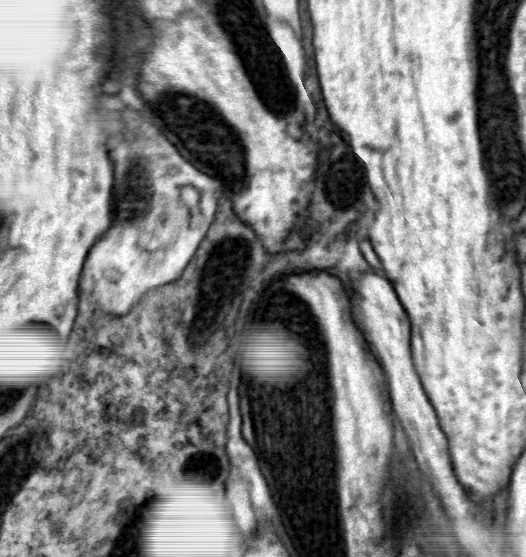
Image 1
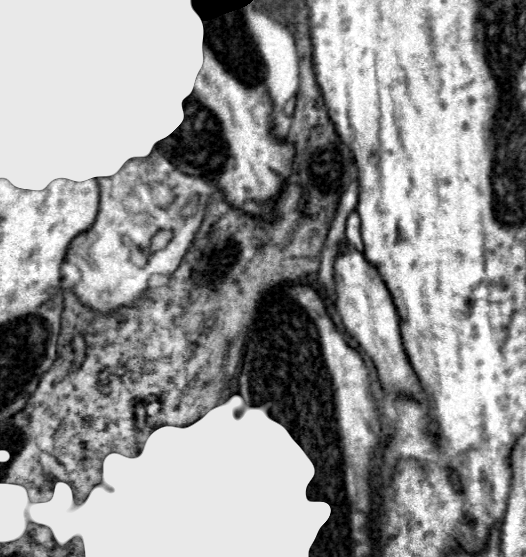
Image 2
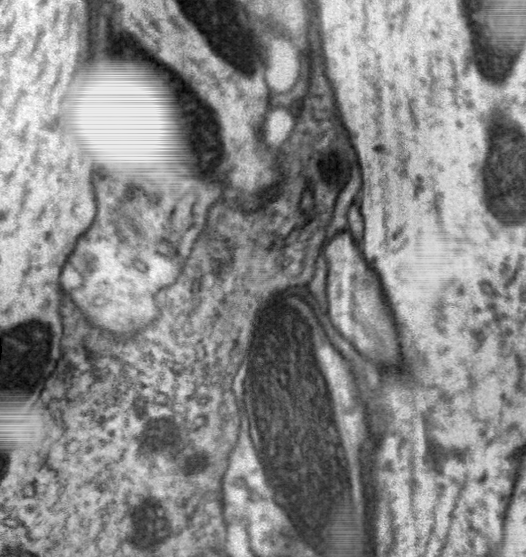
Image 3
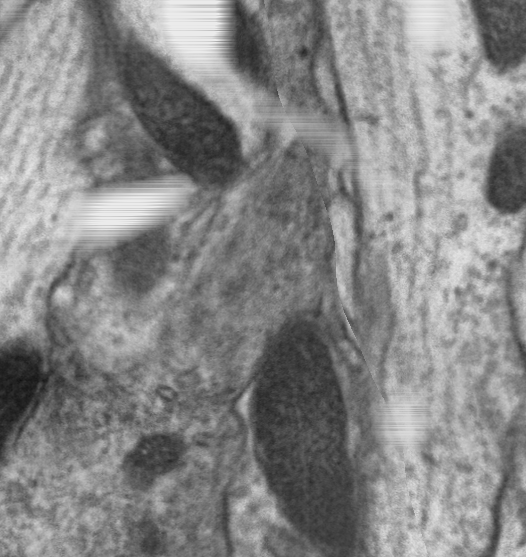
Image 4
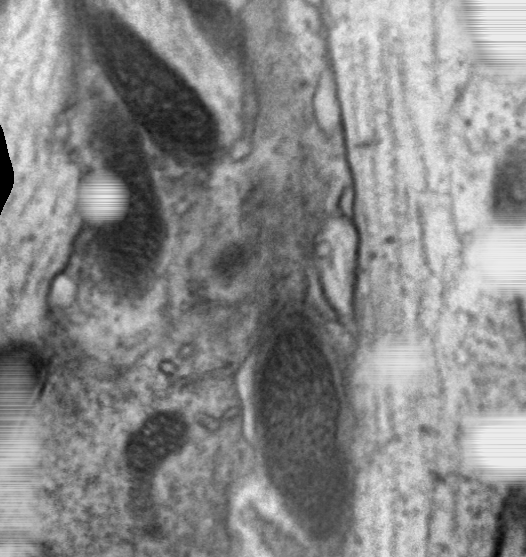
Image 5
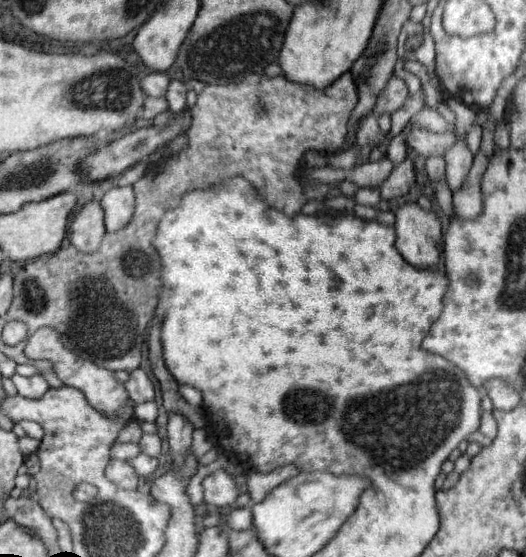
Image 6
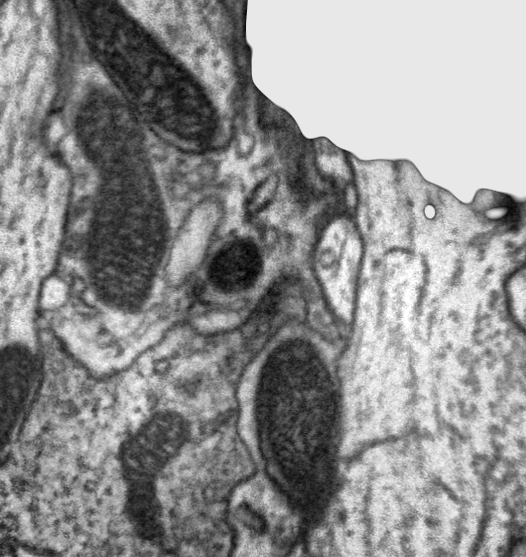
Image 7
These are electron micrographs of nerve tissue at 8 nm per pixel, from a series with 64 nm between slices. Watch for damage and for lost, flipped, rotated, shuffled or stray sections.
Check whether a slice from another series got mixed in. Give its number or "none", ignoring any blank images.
6

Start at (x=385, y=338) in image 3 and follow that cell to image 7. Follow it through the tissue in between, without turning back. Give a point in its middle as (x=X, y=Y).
(x=339, y=282)

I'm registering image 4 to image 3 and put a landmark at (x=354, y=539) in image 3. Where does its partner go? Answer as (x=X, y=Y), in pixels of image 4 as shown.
(x=353, y=543)

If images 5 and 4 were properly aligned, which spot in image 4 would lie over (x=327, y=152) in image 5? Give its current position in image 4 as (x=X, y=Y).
(x=326, y=122)

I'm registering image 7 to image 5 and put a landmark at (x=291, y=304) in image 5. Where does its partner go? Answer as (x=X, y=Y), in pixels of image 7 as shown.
(x=294, y=315)

